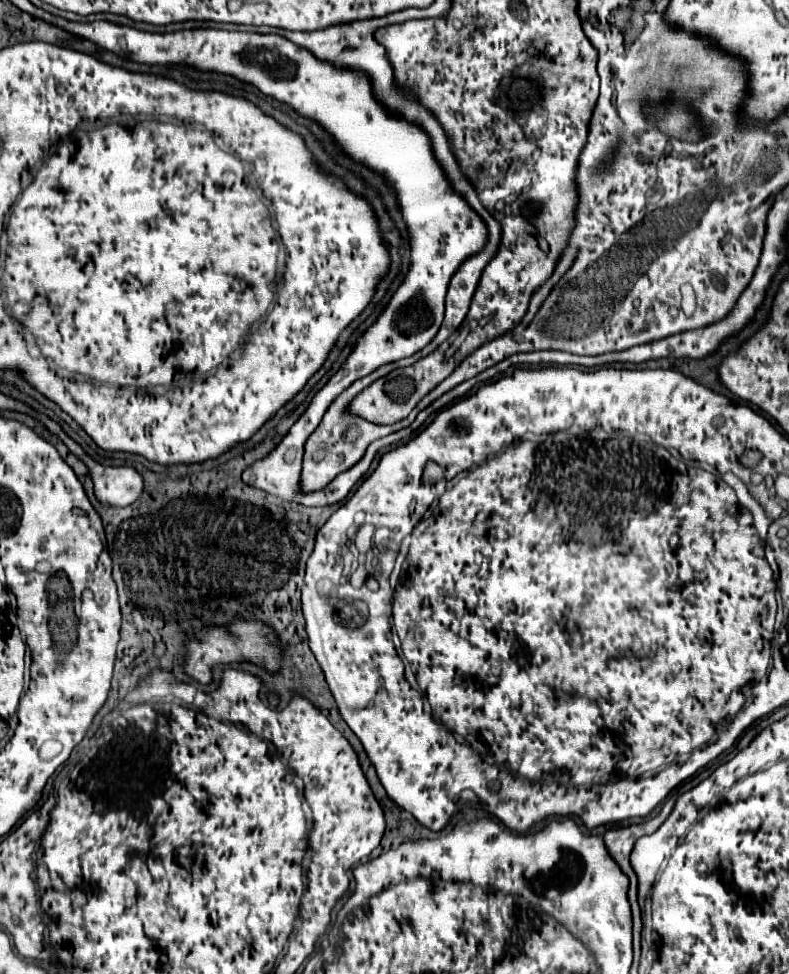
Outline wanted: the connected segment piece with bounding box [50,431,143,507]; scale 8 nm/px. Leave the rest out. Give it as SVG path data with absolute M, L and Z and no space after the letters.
M50 431L57 435L69 450L85 461L95 483L95 497L113 507L125 507L139 499L143 493L143 475L133 467L105 467L91 459L88 453L64 431Z

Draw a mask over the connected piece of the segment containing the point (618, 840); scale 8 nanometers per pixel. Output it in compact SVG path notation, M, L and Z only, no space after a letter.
M665 805L665 809L657 817L651 817L651 819L645 819L645 821L639 821L639 823L619 825L619 827L609 829L603 835L611 857L619 863L619 867L627 873L627 877L631 881L631 885L629 885L629 901L631 901L635 921L641 921L641 909L639 909L639 903L637 903L637 875L635 875L635 871L633 871L631 863L629 863L629 855L633 851L635 841L639 837L643 837L643 835L651 835L653 831L657 831L663 825L663 821L669 817L669 813L671 813L671 805Z

